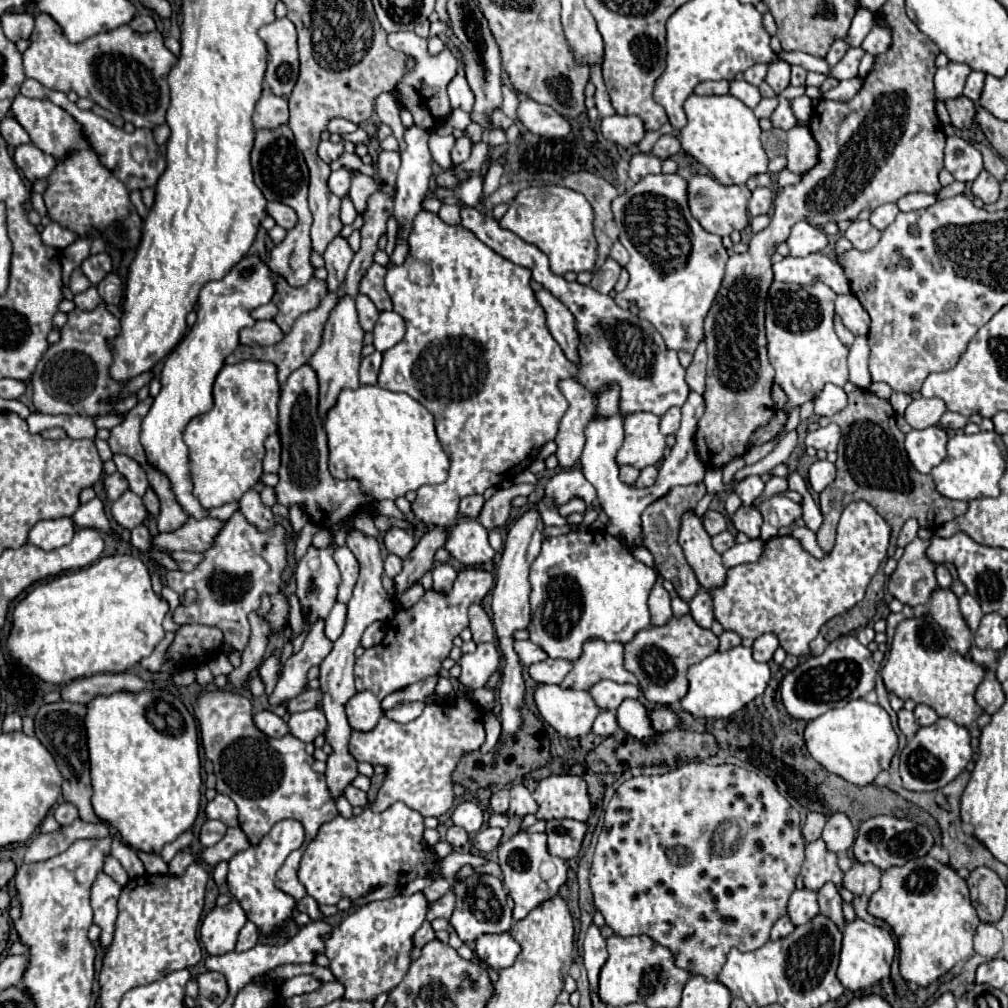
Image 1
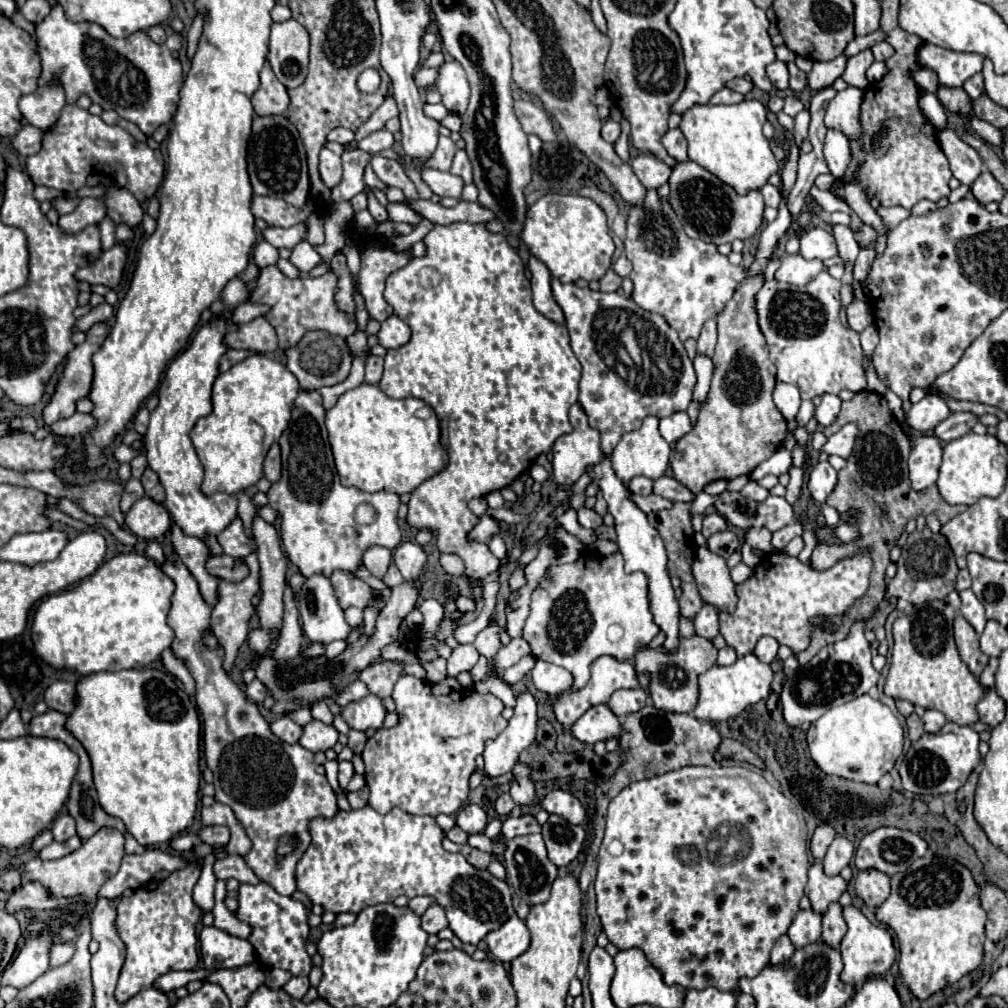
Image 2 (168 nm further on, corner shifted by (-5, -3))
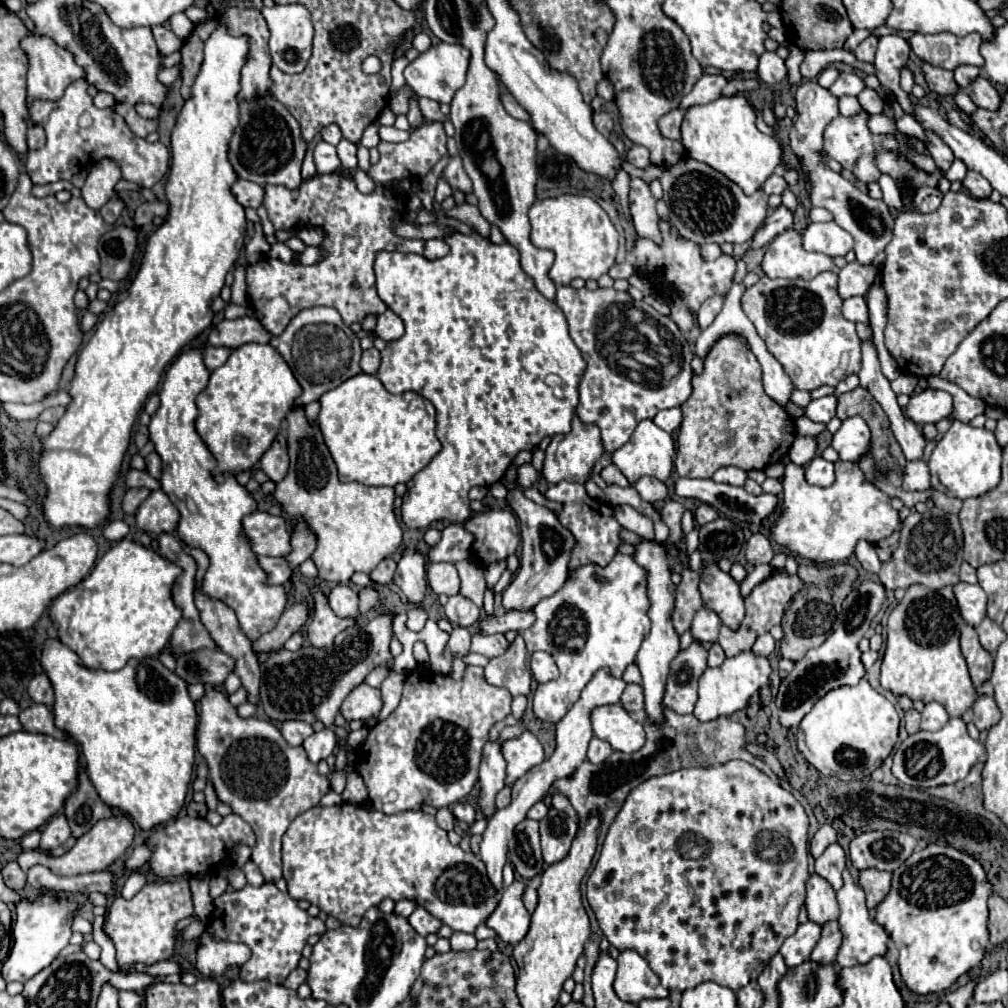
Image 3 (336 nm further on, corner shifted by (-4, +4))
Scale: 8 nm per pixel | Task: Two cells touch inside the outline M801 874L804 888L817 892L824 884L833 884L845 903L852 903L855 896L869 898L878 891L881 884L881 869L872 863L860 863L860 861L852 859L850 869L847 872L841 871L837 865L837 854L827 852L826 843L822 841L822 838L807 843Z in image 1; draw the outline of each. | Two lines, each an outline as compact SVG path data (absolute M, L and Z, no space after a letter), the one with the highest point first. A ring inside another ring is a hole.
M821 839L807 843L805 859L801 867L804 888L819 891L824 884L833 884L845 903L852 903L855 895L843 887L844 872L838 868L837 854L827 852Z
M852 859L852 866L844 872L843 887L855 896L869 898L881 884L881 869L872 863L860 863Z

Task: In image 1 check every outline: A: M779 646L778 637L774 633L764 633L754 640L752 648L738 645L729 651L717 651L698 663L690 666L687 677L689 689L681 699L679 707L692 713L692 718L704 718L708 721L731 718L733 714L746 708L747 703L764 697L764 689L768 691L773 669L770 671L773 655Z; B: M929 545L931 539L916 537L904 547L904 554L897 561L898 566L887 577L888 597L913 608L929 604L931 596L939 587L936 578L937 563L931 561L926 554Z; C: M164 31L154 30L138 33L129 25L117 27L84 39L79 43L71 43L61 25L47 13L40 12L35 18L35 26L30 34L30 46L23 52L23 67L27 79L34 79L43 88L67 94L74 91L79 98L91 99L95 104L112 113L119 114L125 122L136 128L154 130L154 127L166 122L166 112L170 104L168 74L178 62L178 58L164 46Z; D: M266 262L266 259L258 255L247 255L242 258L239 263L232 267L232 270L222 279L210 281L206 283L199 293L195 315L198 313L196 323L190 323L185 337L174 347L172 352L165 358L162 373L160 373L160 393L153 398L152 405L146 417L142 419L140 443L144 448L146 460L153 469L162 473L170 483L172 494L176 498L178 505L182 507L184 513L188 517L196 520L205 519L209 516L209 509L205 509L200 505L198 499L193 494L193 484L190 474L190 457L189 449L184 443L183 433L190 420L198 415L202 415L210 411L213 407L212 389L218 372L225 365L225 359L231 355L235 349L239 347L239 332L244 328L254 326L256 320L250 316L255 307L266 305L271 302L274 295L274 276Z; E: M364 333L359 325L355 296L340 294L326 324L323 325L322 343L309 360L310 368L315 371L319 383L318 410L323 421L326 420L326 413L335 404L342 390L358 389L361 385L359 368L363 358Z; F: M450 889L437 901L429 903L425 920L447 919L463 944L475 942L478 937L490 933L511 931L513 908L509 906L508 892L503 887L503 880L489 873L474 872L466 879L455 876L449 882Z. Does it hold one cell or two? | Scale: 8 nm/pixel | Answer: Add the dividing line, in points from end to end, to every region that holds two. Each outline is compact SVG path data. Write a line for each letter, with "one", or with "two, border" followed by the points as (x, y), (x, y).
A: two, border (751, 648), (752, 657), (755, 660), (767, 661), (769, 663)
B: one
C: one
D: one
E: one
F: two, border (449, 892), (454, 896), (454, 906), (449, 919)

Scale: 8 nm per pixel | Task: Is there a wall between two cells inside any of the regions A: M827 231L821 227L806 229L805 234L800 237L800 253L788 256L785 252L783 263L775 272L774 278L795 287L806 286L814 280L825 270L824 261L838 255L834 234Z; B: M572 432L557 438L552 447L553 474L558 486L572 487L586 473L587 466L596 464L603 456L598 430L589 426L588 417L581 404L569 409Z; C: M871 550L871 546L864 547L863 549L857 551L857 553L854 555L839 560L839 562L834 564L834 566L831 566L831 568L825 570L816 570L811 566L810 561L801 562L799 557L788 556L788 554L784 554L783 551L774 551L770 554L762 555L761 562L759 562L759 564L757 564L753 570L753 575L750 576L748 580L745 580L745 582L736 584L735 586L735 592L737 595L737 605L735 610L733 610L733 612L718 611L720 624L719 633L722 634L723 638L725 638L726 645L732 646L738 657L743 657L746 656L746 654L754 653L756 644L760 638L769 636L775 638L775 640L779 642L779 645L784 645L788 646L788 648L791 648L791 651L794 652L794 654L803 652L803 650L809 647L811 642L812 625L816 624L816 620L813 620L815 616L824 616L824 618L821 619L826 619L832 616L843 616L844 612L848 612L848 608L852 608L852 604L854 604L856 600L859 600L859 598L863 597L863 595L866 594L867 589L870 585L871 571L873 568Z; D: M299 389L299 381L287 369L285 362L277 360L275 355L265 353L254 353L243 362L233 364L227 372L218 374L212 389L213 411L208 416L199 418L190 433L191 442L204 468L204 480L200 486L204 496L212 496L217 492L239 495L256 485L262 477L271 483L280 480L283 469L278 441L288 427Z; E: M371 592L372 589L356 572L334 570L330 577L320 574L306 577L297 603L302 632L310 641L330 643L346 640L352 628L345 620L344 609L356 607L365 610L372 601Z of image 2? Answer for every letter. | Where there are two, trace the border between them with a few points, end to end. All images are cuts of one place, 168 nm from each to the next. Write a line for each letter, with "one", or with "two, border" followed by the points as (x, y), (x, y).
A: two, border (799, 253), (806, 259), (817, 258), (823, 261)
B: one
C: one
D: two, border (277, 443), (275, 442), (265, 454), (262, 464), (264, 476)
E: two, border (330, 577), (338, 603), (344, 608)

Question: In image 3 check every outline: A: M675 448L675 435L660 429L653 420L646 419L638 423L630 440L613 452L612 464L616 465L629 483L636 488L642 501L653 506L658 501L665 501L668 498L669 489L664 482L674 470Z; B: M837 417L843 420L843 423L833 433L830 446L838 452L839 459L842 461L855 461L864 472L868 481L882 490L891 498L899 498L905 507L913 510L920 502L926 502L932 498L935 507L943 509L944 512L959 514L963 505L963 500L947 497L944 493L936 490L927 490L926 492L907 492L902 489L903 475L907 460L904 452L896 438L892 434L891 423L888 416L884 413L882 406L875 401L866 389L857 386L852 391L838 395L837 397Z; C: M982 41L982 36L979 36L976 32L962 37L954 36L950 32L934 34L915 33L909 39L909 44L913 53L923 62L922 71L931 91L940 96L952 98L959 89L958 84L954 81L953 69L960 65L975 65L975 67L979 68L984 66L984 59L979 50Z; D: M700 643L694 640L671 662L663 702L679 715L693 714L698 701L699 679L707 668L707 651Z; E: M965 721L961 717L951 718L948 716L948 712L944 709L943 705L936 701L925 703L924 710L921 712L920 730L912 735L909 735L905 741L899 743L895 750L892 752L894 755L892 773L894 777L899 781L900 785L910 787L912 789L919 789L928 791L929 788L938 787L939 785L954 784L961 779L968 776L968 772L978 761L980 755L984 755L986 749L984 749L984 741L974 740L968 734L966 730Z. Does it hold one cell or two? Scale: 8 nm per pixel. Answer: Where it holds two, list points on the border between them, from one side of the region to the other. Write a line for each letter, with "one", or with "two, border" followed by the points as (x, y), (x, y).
A: two, border (663, 482), (655, 476), (645, 475), (637, 480), (634, 485)
B: two, border (843, 420), (847, 416), (858, 415), (869, 429), (870, 446), (867, 453), (858, 462)
C: two, border (923, 62), (930, 62), (935, 66), (952, 70)
D: one
E: two, border (951, 718), (937, 730), (920, 730)

